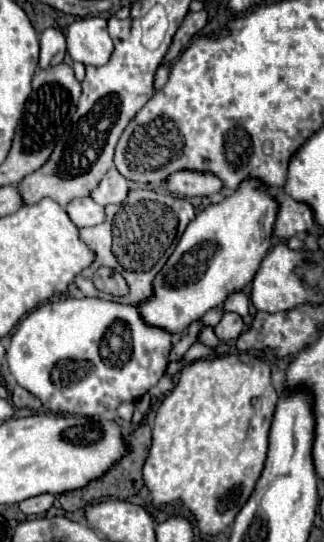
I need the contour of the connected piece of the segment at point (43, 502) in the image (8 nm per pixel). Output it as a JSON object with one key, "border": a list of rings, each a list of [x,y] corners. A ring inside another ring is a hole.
{"border":[[[40,494],[40,496],[34,496],[34,498],[22,500],[20,502],[20,510],[26,516],[38,516],[38,514],[44,514],[52,506],[52,502],[54,502],[52,494]]]}

